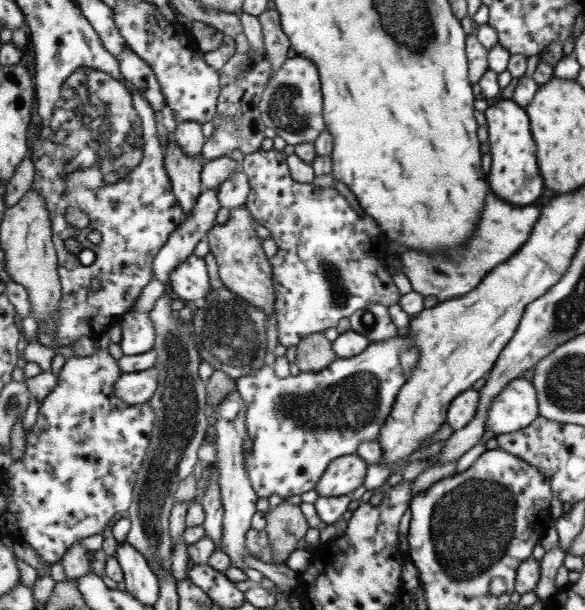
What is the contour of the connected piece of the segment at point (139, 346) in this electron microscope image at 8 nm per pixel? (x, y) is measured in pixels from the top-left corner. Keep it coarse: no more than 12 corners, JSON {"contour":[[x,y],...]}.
{"contour":[[150,313],[123,317],[124,355],[140,355],[156,345]]}

